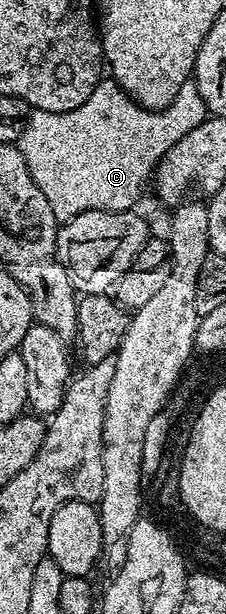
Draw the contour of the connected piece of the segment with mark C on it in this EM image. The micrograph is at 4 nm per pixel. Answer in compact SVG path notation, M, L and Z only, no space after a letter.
M102 80L94 88L94 92L90 92L90 100L86 100L86 104L82 104L78 108L74 108L70 112L42 112L41 110L32 110L28 116L28 122L25 124L24 133L21 135L18 145L22 156L26 160L26 164L30 168L30 176L34 176L34 184L38 184L38 188L42 188L42 196L46 196L46 200L50 200L50 209L54 211L57 223L63 224L68 222L74 216L78 216L87 210L131 210L137 204L136 201L144 194L144 189L149 189L150 179L155 175L159 165L170 152L170 148L174 148L174 144L178 144L178 140L182 140L182 136L186 136L186 132L191 132L193 128L198 128L198 124L202 124L209 117L206 104L202 100L202 92L198 92L195 81L190 80L186 84L182 84L182 88L178 88L178 96L174 96L174 100L165 110L157 110L147 115L148 119L143 122L140 119L142 108L138 103L133 102L127 94L123 93L119 86L111 80Z

